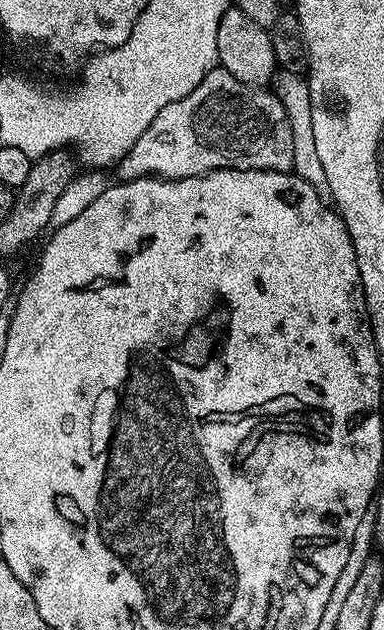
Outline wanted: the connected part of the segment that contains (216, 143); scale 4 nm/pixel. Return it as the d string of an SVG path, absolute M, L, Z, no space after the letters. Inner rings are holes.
M216 69L207 74L205 81L201 81L201 85L197 85L197 89L193 89L193 93L181 97L181 101L173 101L169 105L165 105L155 114L149 129L145 129L145 133L141 133L141 137L137 137L137 145L133 145L133 149L129 149L129 153L125 153L125 157L117 164L117 172L119 171L118 178L123 181L128 179L146 179L148 177L188 179L194 175L208 175L211 171L221 171L224 167L236 167L238 171L290 172L293 168L293 132L289 125L289 117L286 115L285 106L282 105L275 94L262 87L245 85L241 81L237 81L237 77L233 77L233 73Z

